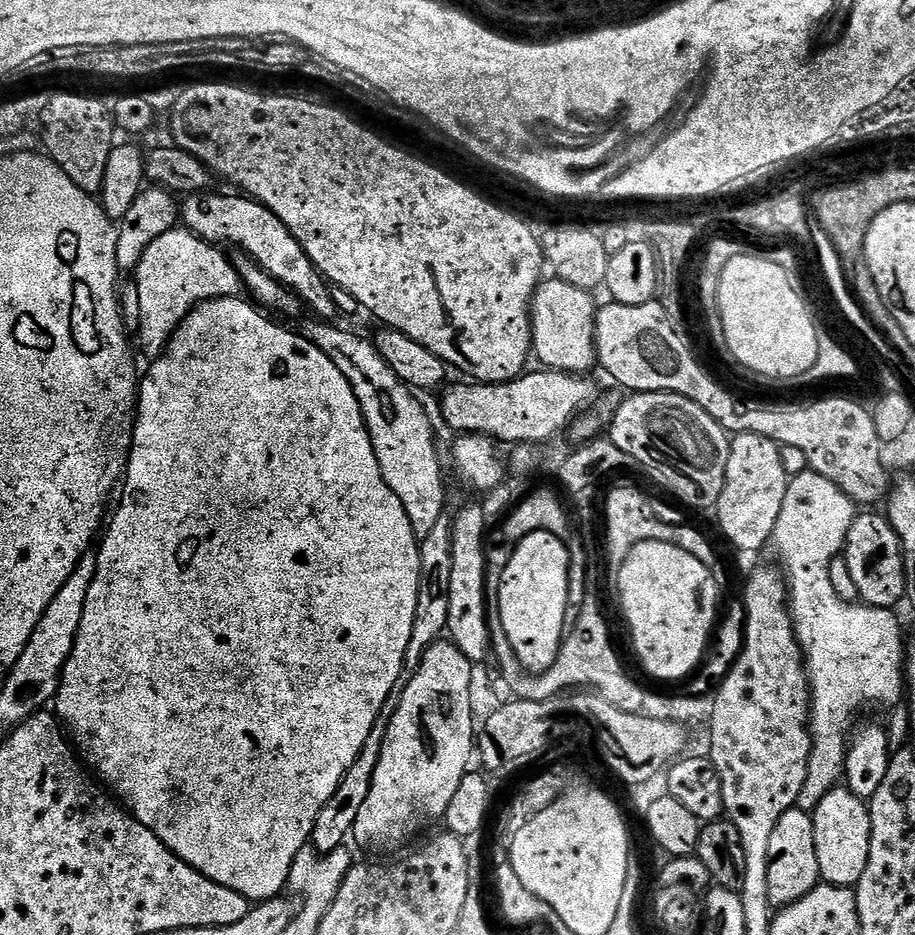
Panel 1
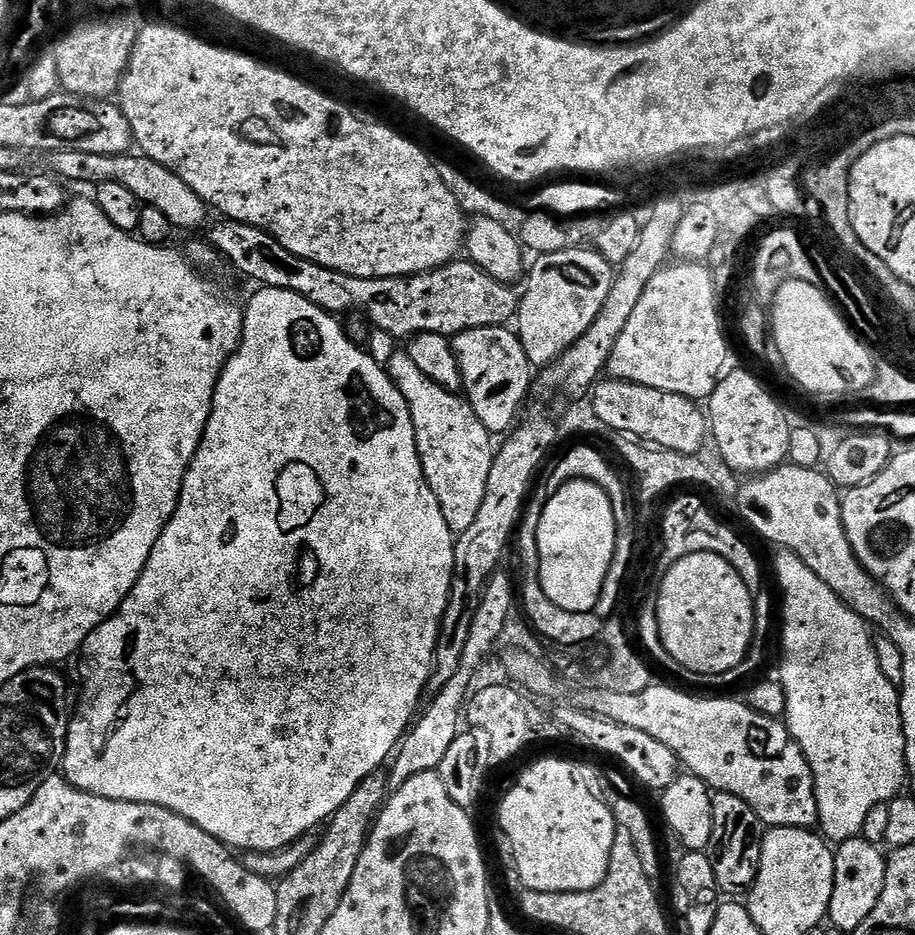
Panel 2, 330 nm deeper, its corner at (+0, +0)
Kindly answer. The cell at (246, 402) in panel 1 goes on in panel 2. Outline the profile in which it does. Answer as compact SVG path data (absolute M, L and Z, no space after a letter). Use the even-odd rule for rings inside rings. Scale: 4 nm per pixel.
M277 288L255 289L252 301L244 308L244 333L236 353L226 362L218 378L218 386L214 390L214 402L210 410L210 418L206 422L206 430L202 434L202 442L194 454L188 467L186 478L182 482L180 501L166 526L162 530L162 538L154 542L154 550L150 550L150 558L146 562L146 570L134 582L134 590L118 606L118 610L102 626L98 626L89 634L82 649L84 656L84 693L80 696L80 705L75 705L74 715L68 721L68 737L64 743L64 759L62 774L75 788L86 790L95 796L105 796L111 800L125 800L139 804L162 806L174 814L182 814L194 826L206 830L214 838L218 838L229 849L241 848L241 853L277 852L290 846L296 840L305 839L316 827L319 829L325 822L331 820L333 814L358 790L358 786L371 772L381 771L389 763L390 757L397 751L398 745L404 739L414 717L416 707L420 704L420 695L425 695L428 679L432 676L432 666L436 659L436 643L440 637L440 624L444 621L444 611L448 605L448 595L452 585L454 570L454 550L456 536L446 526L446 518L442 518L442 506L438 506L438 498L434 498L434 490L426 482L426 474L422 470L422 462L418 454L418 442L414 422L410 414L410 406L406 398L398 390L398 386L388 376L388 369L380 364L368 352L363 352L350 337L344 333L337 317L330 312L324 312L314 302L302 298L302 294L294 294L290 290Z

